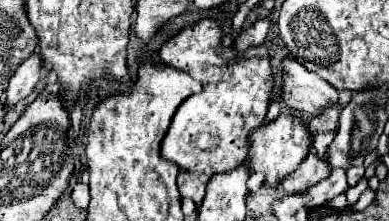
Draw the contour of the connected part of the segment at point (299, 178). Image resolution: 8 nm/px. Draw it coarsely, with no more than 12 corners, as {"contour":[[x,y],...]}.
{"contour":[[309,151],[305,161],[281,181],[287,193],[305,191],[331,173],[329,165]]}

